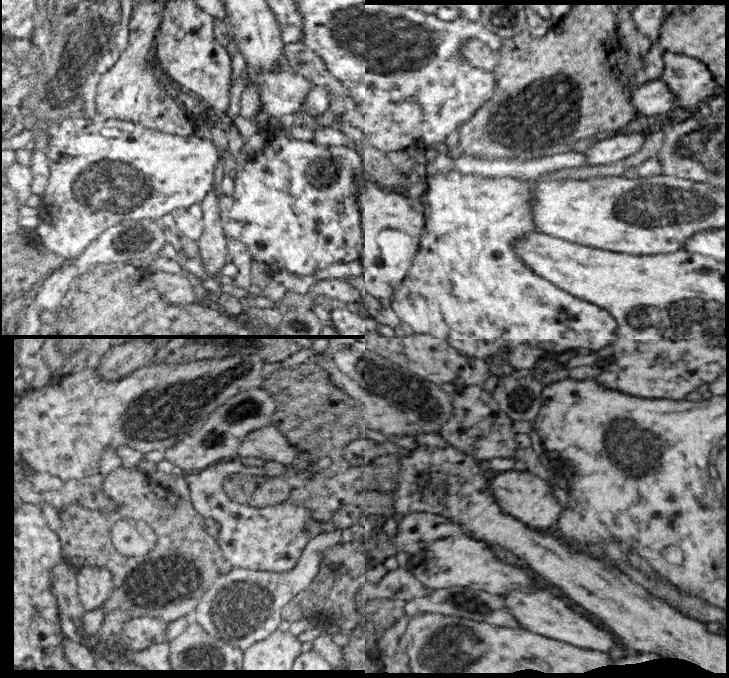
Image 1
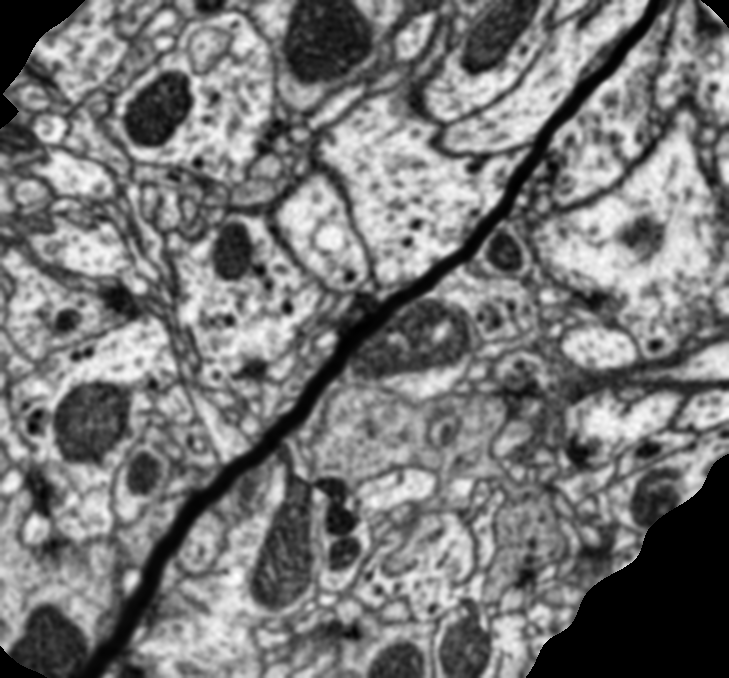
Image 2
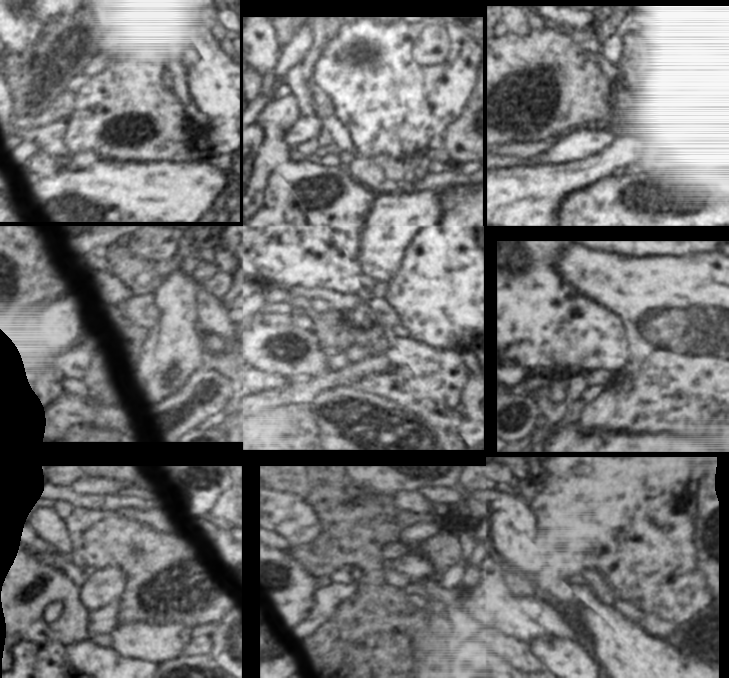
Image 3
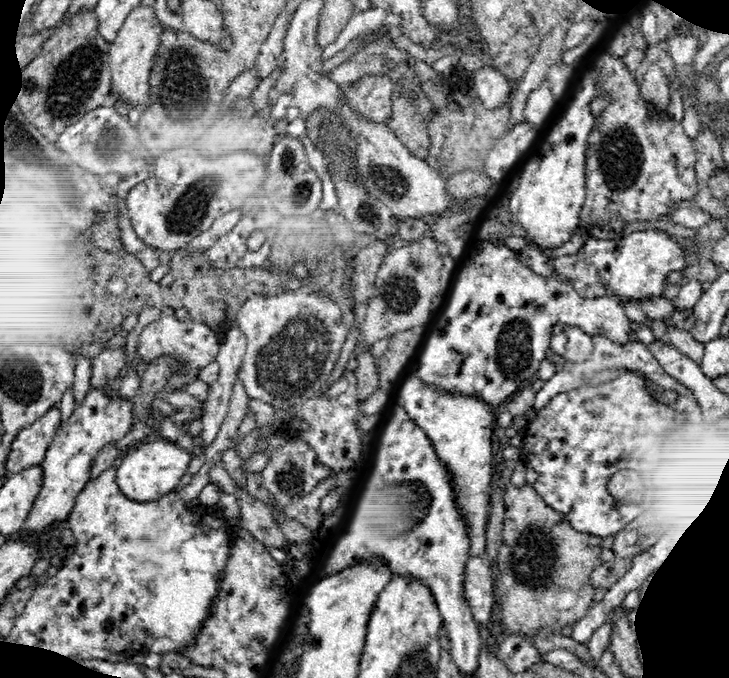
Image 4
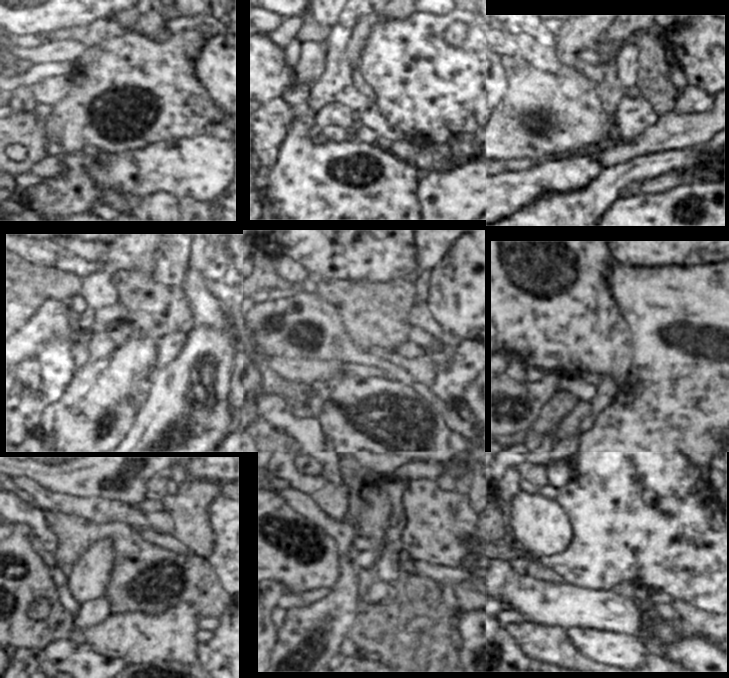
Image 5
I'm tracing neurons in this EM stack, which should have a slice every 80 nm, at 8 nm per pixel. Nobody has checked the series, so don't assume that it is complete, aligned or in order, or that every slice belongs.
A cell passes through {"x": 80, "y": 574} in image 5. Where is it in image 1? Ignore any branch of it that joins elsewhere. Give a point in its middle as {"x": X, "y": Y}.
{"x": 95, "y": 585}

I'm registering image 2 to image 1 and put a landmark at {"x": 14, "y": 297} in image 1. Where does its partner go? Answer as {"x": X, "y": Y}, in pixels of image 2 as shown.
{"x": 100, "y": 620}

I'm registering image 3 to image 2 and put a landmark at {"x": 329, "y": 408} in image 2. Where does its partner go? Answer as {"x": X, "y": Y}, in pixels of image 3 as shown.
{"x": 274, "y": 405}

